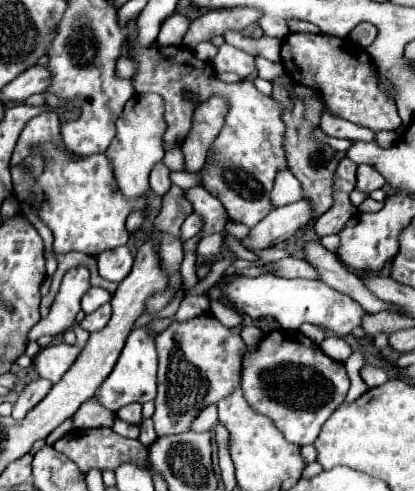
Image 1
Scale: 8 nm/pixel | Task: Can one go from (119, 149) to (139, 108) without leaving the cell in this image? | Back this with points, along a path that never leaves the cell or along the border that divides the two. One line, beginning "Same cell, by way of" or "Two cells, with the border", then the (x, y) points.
Same cell, by way of (125, 153), (128, 145), (134, 132)

